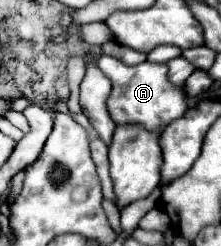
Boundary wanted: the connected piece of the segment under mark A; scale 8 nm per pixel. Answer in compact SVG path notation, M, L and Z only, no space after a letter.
M101 54L99 68L103 74L111 80L113 88L107 98L107 110L111 120L117 126L127 124L139 124L149 132L163 132L173 120L181 118L187 110L187 98L183 88L177 88L167 78L167 64L155 64L155 62L143 62L139 66L127 66L117 58L111 58L107 54Z

